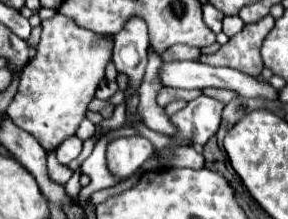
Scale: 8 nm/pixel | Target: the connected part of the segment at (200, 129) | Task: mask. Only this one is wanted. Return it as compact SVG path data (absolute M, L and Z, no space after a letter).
M201 94L179 110L179 114L171 116L171 122L179 128L175 146L181 146L183 138L189 138L195 146L205 146L205 142L219 130L223 106L223 102Z

